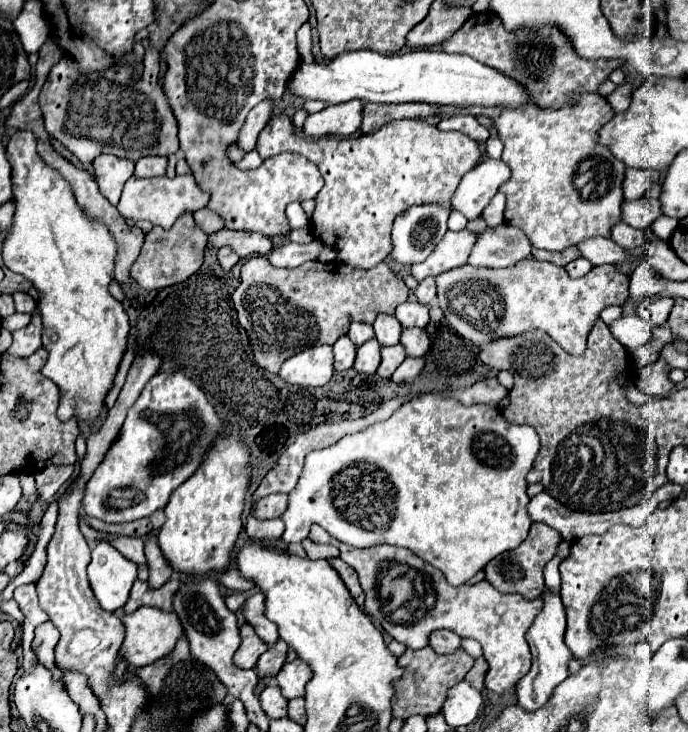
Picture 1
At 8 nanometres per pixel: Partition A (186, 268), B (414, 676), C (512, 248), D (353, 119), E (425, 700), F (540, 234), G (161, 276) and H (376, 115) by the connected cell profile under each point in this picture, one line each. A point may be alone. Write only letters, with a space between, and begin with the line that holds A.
A G
B E
C
D
F
H

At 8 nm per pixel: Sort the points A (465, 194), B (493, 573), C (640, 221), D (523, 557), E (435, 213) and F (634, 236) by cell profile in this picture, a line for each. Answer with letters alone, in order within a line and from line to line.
A
B D
C
E
F

